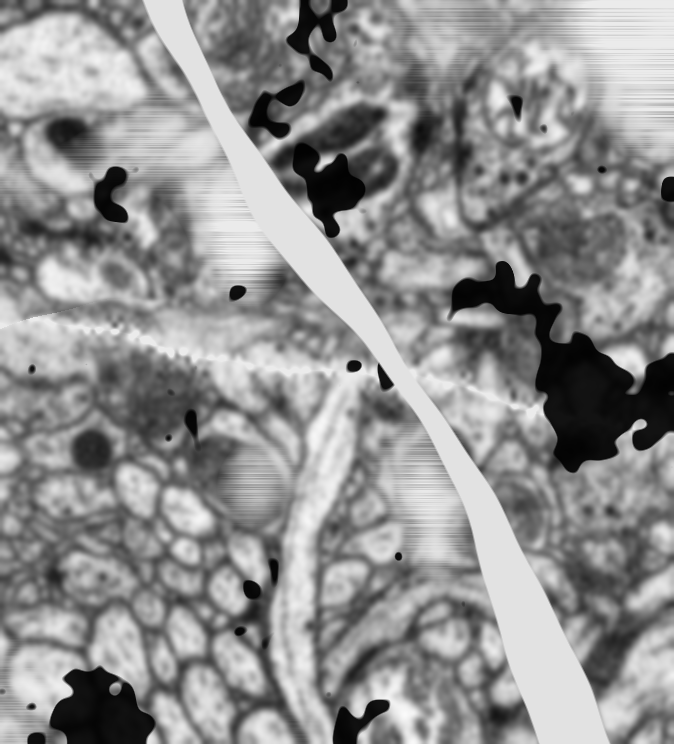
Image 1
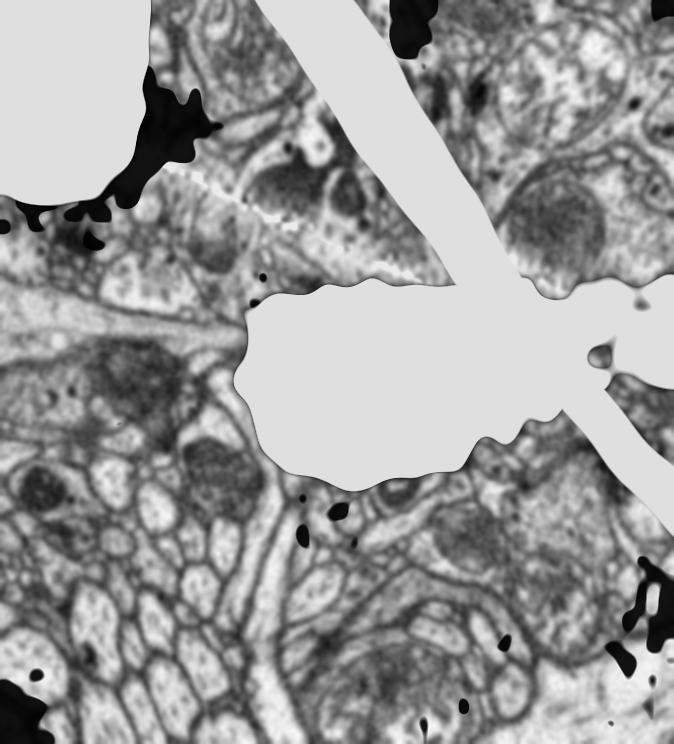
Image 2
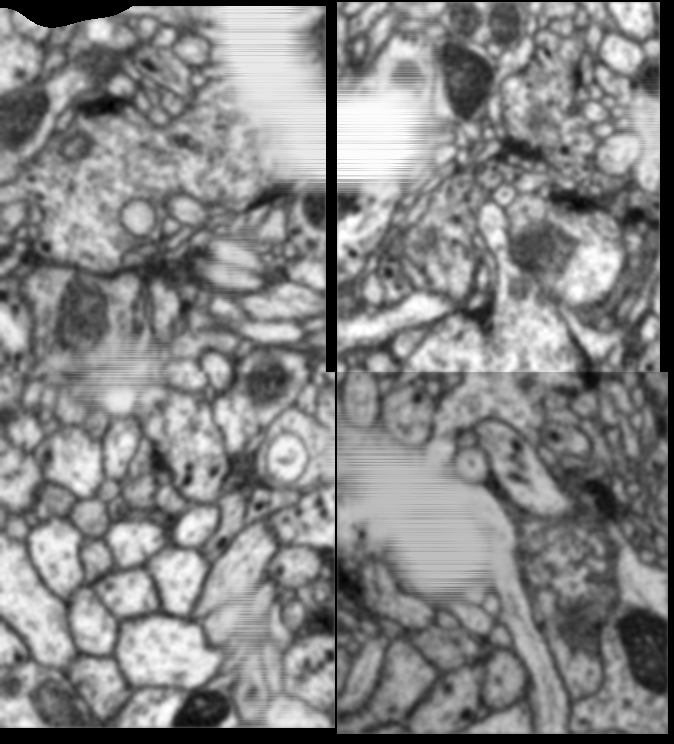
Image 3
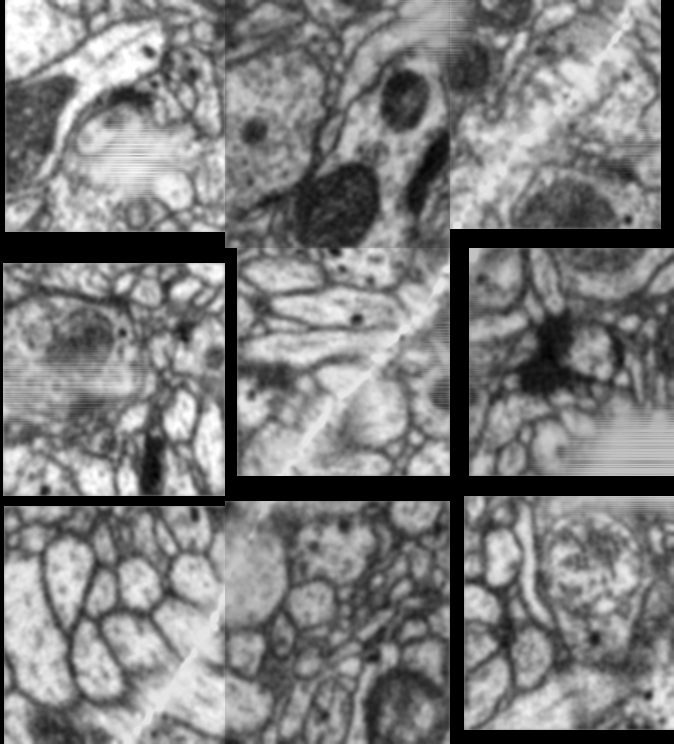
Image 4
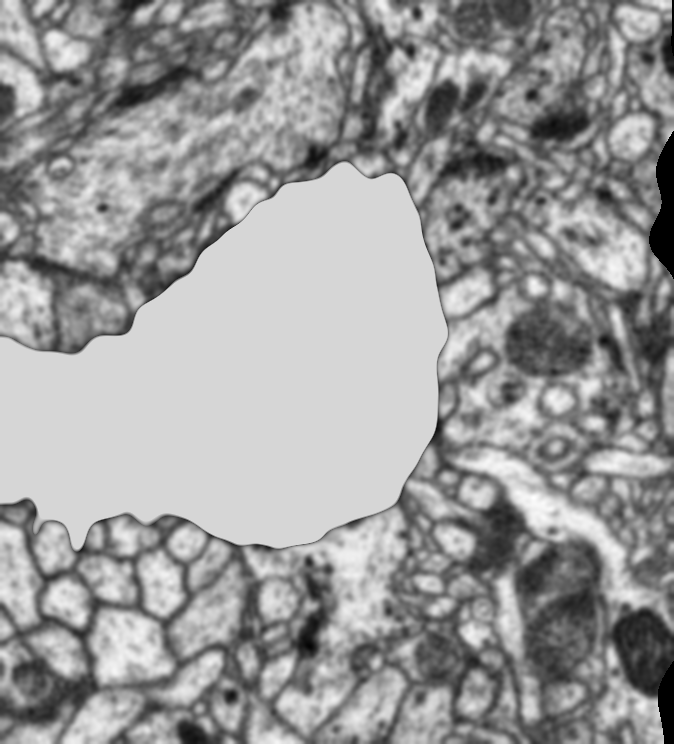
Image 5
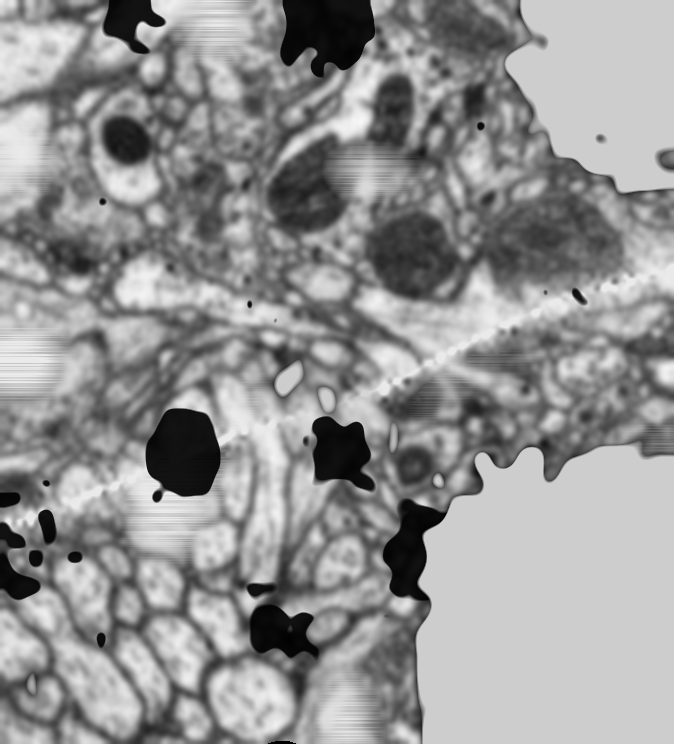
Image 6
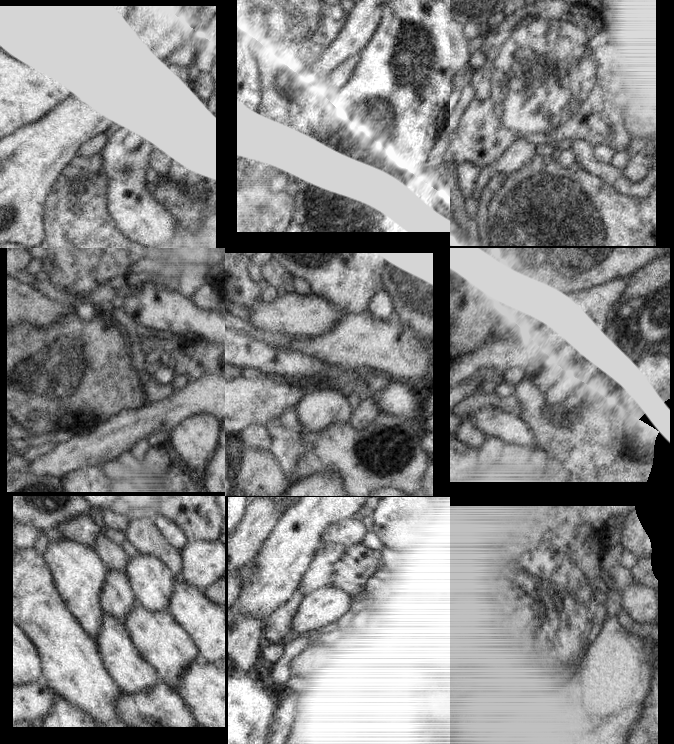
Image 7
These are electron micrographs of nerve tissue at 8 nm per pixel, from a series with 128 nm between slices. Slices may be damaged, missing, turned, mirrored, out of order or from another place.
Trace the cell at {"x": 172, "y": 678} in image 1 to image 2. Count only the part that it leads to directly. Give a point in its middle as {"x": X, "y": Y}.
{"x": 134, "y": 652}

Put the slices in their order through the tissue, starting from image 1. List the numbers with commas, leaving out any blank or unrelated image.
1, 2, 6, 7, 4, 3, 5

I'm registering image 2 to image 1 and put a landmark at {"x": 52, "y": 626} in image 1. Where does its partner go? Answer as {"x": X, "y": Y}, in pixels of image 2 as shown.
{"x": 41, "y": 624}

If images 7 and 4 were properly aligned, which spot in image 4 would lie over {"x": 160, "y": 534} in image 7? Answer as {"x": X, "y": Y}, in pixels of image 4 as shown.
{"x": 156, "y": 547}

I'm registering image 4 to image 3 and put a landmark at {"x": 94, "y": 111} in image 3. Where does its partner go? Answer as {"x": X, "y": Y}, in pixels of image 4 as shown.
{"x": 119, "y": 98}

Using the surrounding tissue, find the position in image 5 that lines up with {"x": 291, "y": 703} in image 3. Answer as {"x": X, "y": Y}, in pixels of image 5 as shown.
{"x": 286, "y": 738}

